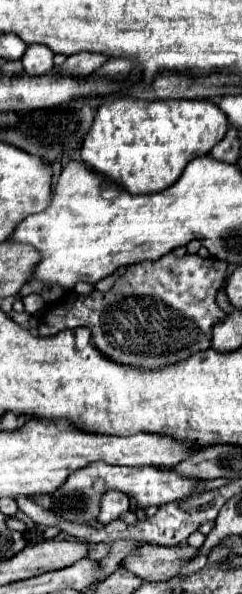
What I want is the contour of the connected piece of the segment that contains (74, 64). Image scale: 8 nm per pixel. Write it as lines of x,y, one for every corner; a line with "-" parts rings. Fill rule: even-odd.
80,53
80,55
70,55
66,57
64,65
60,67
62,71
70,71
76,75
92,75
94,71
100,69
100,65
106,61
106,55
92,55
92,53

